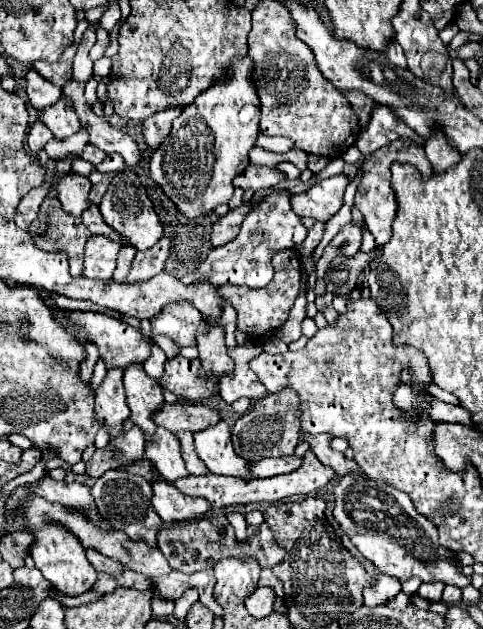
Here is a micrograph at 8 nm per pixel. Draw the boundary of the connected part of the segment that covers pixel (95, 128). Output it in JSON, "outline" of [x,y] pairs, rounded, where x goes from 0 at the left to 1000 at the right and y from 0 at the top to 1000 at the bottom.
{"outline":[[[147,127],[135,140],[130,149],[139,156],[151,159],[151,169],[168,188],[168,197],[184,203],[184,229],[197,229],[201,235],[217,238],[222,245],[251,245],[259,251],[259,264],[263,267],[284,267],[296,254],[296,242],[288,235],[288,229],[255,207],[234,203],[217,188],[197,184],[180,165],[176,165],[176,153],[172,153],[172,134]]]}

